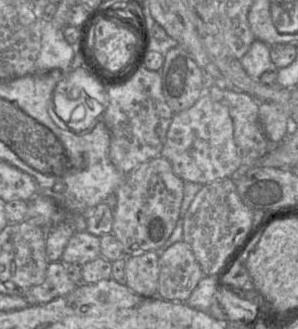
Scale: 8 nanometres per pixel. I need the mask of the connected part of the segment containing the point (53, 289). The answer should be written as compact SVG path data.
M49 262L44 282L31 287L24 298L30 306L46 304L58 297L70 294L77 286L69 279L63 262Z

